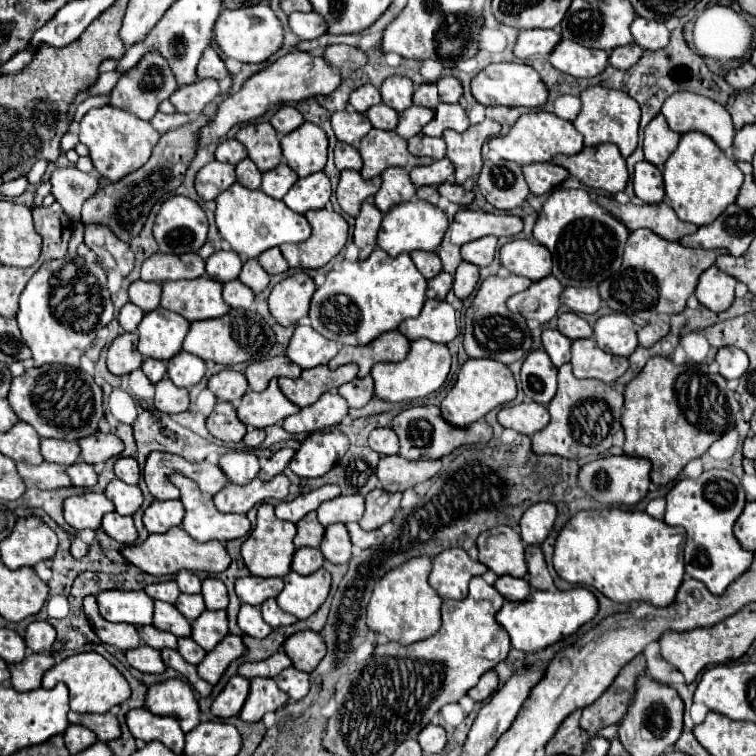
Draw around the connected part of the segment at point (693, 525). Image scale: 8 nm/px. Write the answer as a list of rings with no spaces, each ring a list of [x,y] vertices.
[[[705,470],[699,478],[683,478],[679,480],[665,496],[667,500],[667,510],[665,510],[665,518],[663,522],[667,522],[669,526],[683,526],[687,532],[687,542],[685,542],[685,572],[695,578],[701,580],[713,594],[723,594],[727,590],[727,586],[737,580],[745,570],[749,570],[753,554],[743,550],[737,542],[737,538],[733,536],[733,524],[739,518],[741,510],[745,508],[745,492],[741,488],[741,482],[735,474],[731,474],[729,470]]]

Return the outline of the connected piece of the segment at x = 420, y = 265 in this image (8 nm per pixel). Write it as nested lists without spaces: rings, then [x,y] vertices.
[[[415,250],[411,252],[411,258],[417,266],[417,270],[427,278],[431,280],[433,276],[437,276],[441,272],[441,260],[435,252],[423,252],[423,250]]]

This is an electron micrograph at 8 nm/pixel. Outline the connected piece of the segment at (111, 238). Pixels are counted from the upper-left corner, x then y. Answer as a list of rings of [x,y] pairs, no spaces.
[[[85,226],[85,244],[95,252],[95,262],[101,264],[103,270],[119,270],[121,276],[127,276],[135,266],[135,254],[129,244],[121,242],[107,226]]]

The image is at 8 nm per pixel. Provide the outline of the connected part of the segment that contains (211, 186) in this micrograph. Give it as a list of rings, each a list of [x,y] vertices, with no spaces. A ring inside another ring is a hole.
[[[213,160],[199,170],[195,178],[195,190],[201,200],[215,200],[233,182],[235,182],[235,166]]]

